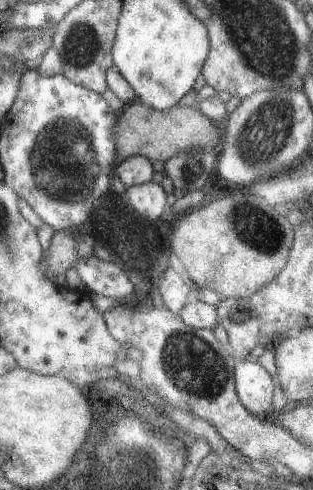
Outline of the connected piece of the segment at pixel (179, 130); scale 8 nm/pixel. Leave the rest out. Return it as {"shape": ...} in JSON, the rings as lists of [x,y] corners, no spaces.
{"shape":[[[134,100],[122,112],[117,114],[115,124],[115,144],[117,146],[118,163],[128,157],[142,155],[156,162],[166,162],[169,158],[191,149],[203,149],[216,152],[222,144],[221,126],[206,118],[197,107],[182,107],[178,104],[166,110],[153,109]]]}

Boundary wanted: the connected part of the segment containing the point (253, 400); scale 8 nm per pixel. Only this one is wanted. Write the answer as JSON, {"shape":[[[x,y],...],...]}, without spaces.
{"shape":[[[249,358],[237,359],[233,368],[237,397],[249,413],[262,418],[273,414],[274,382],[272,376]]]}

